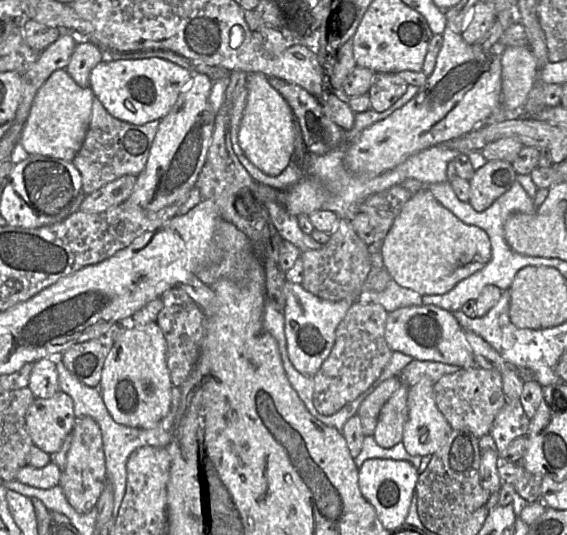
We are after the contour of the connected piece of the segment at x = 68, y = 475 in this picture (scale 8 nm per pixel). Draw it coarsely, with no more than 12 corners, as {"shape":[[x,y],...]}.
{"shape":[[77,419],[59,486],[88,513],[106,485],[102,433]]}

